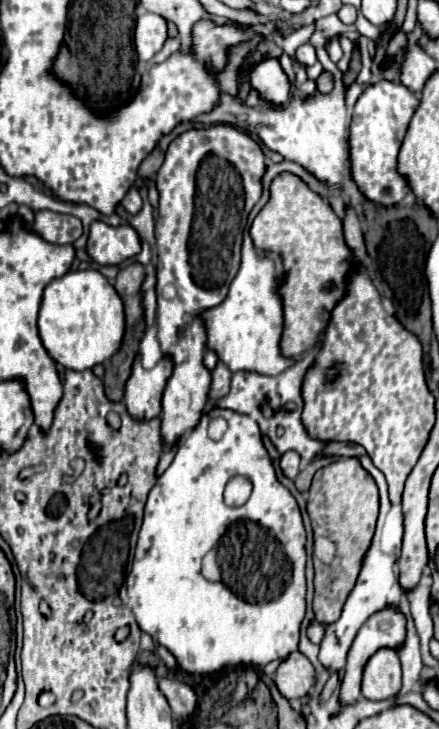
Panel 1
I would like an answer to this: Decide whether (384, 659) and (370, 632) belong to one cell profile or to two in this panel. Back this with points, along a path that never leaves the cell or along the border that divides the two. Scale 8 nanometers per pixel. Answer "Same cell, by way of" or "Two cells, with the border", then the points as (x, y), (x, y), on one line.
Two cells, with the border (362, 697), (362, 675), (369, 658), (383, 648), (392, 648), (398, 651)

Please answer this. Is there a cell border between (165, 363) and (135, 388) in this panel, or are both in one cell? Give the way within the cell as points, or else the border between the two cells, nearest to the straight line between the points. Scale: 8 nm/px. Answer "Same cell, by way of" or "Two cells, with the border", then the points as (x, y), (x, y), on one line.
Same cell, by way of (156, 383)

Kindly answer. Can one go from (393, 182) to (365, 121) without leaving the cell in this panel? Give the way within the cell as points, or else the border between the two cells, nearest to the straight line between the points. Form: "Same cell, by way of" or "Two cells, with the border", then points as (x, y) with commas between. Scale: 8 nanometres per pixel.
Same cell, by way of (396, 179), (382, 179), (374, 128)

